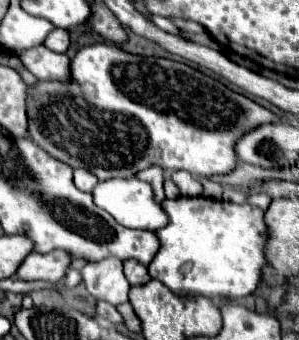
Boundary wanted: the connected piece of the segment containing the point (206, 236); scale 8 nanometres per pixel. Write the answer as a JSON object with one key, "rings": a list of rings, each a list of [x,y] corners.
{"rings":[[[175,198],[163,200],[163,208],[169,216],[169,224],[161,230],[157,230],[157,236],[161,240],[161,248],[153,262],[149,264],[149,274],[155,280],[161,280],[169,290],[173,290],[179,296],[191,296],[201,294],[207,298],[243,298],[257,290],[263,266],[267,264],[265,258],[265,242],[269,236],[269,228],[263,220],[263,210],[251,204],[233,204],[225,200],[213,200],[213,198]]]}

